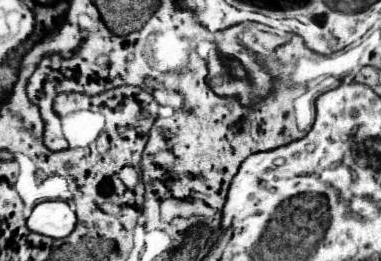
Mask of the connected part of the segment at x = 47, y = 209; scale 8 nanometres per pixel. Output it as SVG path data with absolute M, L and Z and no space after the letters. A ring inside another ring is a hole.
M42 201L32 209L26 225L34 233L62 239L74 231L76 213L66 201Z

